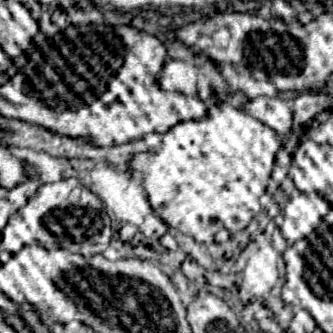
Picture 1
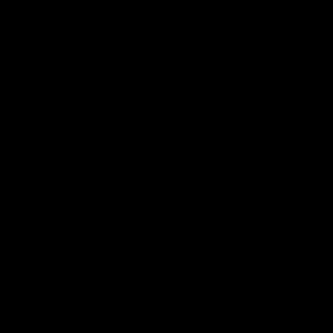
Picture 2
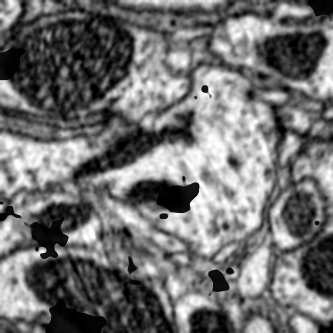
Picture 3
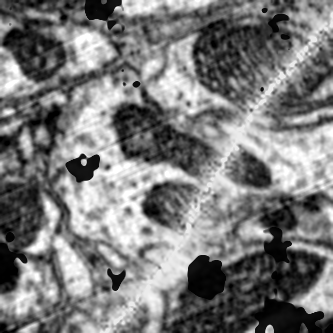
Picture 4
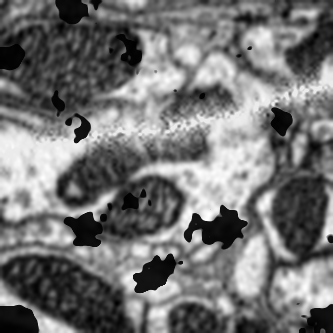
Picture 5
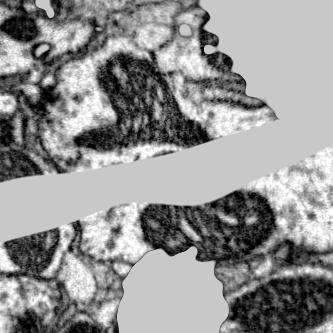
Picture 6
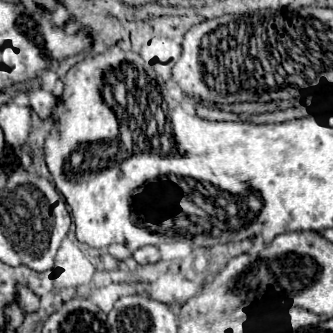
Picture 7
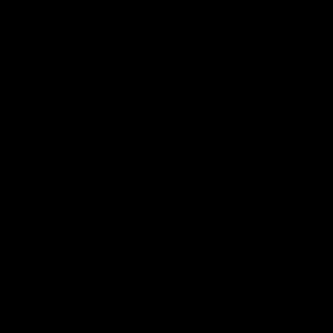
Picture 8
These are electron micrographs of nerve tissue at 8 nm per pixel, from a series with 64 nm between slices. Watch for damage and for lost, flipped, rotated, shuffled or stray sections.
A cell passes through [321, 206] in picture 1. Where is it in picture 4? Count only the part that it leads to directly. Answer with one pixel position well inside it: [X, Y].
[20, 215]

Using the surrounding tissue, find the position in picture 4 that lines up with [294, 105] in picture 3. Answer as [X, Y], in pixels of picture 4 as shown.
[42, 107]

